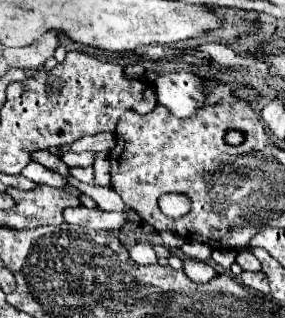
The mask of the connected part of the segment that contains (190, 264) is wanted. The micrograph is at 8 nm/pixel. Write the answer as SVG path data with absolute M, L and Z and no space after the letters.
M182 259L182 269L196 283L208 283L216 275L216 271L208 263L198 259Z

